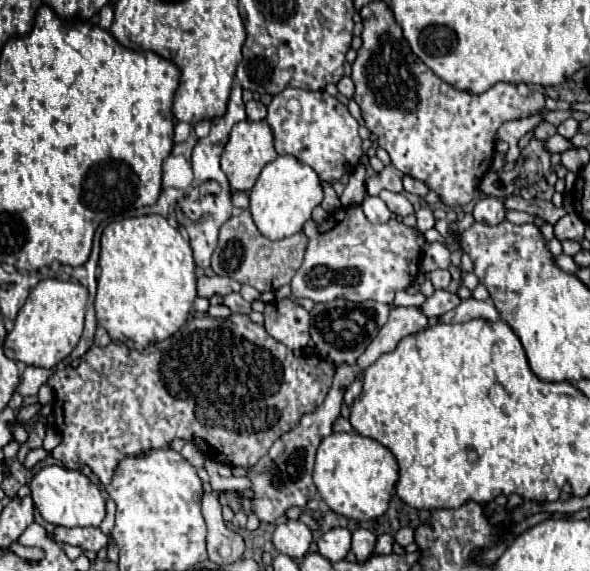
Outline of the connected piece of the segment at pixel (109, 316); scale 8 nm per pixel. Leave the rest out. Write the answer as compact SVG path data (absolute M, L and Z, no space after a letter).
M143 215L109 223L101 235L99 267L101 275L97 279L97 297L95 297L97 323L107 329L113 341L121 341L129 349L143 351L147 345L155 341L169 339L187 321L191 305L197 297L193 251L189 241L181 235L181 231L171 227L165 217Z

